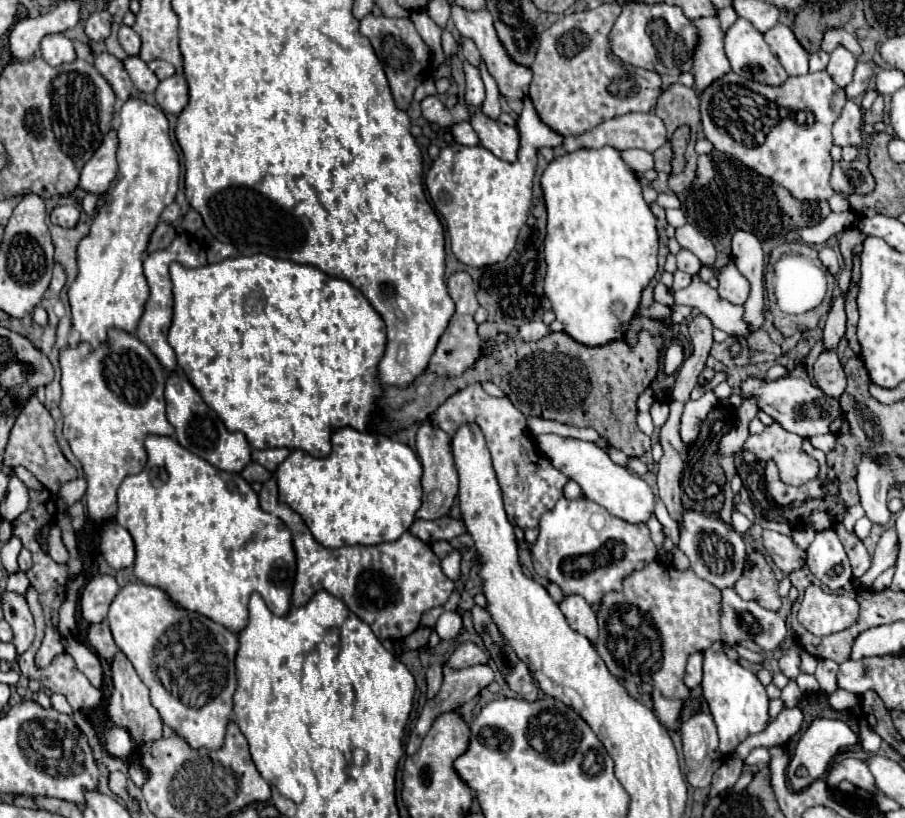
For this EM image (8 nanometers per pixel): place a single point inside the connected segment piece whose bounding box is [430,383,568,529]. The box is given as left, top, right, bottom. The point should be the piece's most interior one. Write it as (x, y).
(531, 486)

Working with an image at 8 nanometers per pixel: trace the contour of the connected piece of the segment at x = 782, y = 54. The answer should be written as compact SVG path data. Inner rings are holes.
M776 23L772 29L764 33L764 41L772 49L772 53L778 57L780 65L786 69L788 75L806 75L808 73L808 53L794 37L792 29Z

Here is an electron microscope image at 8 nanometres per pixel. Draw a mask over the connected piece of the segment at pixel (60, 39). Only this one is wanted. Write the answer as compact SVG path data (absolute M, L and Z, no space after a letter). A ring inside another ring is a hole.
M62 33L46 35L40 43L40 51L42 51L42 59L52 67L58 67L62 63L70 63L76 59L74 43Z

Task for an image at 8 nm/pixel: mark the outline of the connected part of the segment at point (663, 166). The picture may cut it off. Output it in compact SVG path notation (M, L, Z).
M664 145L664 147L660 147L658 151L654 151L652 153L654 155L654 169L656 171L664 171L664 173L668 173L670 175L670 159L672 159L672 149L670 149L670 145Z

